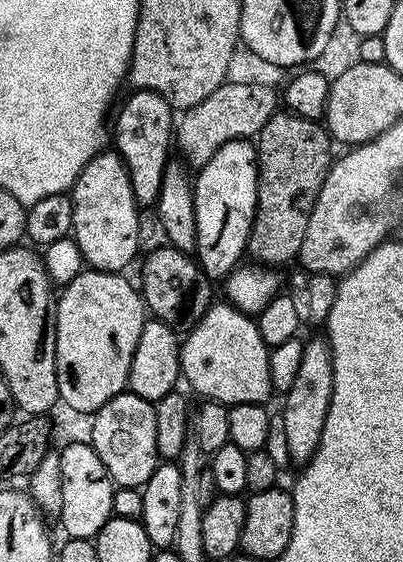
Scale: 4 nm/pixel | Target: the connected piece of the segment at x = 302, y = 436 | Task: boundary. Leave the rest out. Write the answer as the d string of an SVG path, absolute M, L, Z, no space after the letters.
M328 338L304 340L303 361L291 389L284 392L285 408L281 411L281 431L285 434L285 447L298 465L312 459L323 441L323 425L327 425L327 413L333 392L333 353Z

